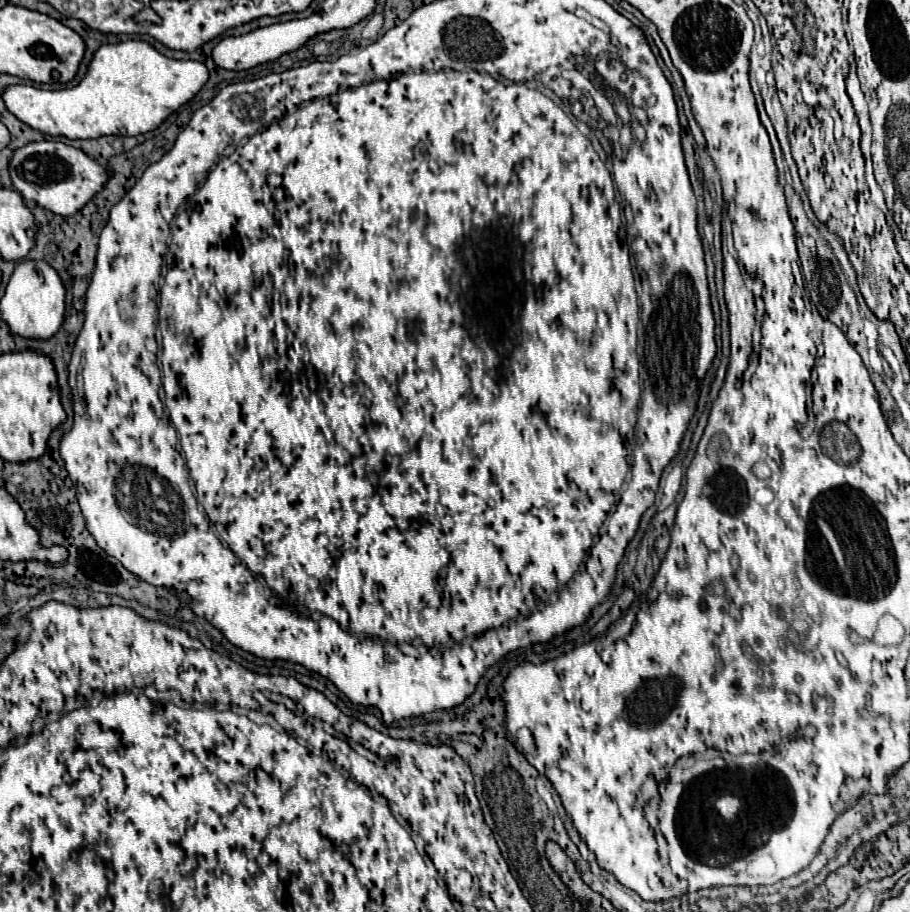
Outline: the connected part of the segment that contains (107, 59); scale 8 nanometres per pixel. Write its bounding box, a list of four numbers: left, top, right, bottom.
[3,39,209,139]

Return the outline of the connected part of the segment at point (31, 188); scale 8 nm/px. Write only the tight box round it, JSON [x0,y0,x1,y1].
[9,141,109,217]

